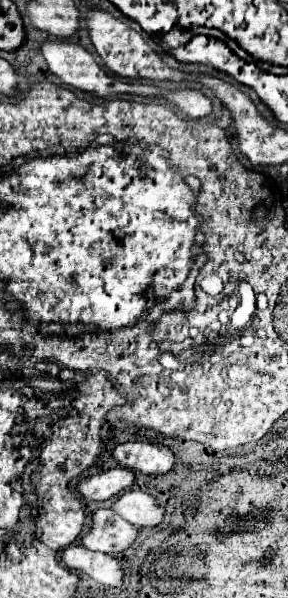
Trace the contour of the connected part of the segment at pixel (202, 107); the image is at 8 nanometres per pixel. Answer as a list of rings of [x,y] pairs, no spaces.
[[[182,89],[178,93],[170,93],[170,91],[166,91],[166,93],[168,93],[170,101],[174,105],[178,105],[178,109],[182,109],[192,119],[202,119],[202,117],[210,115],[210,111],[212,111],[210,99],[206,99],[200,91]]]

